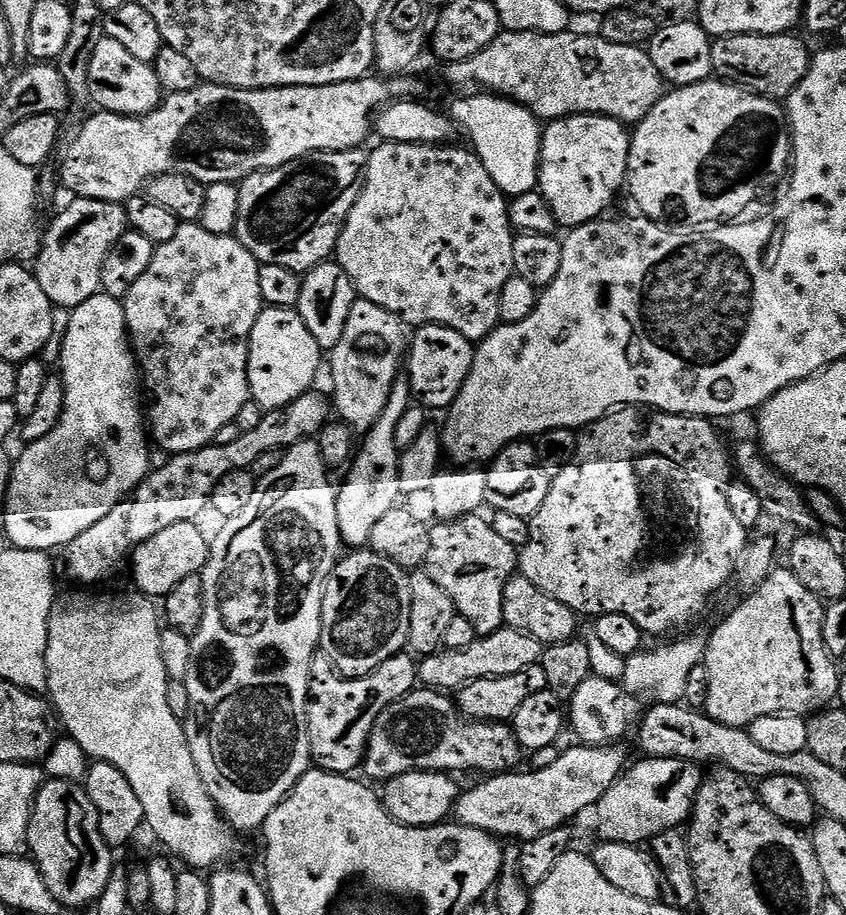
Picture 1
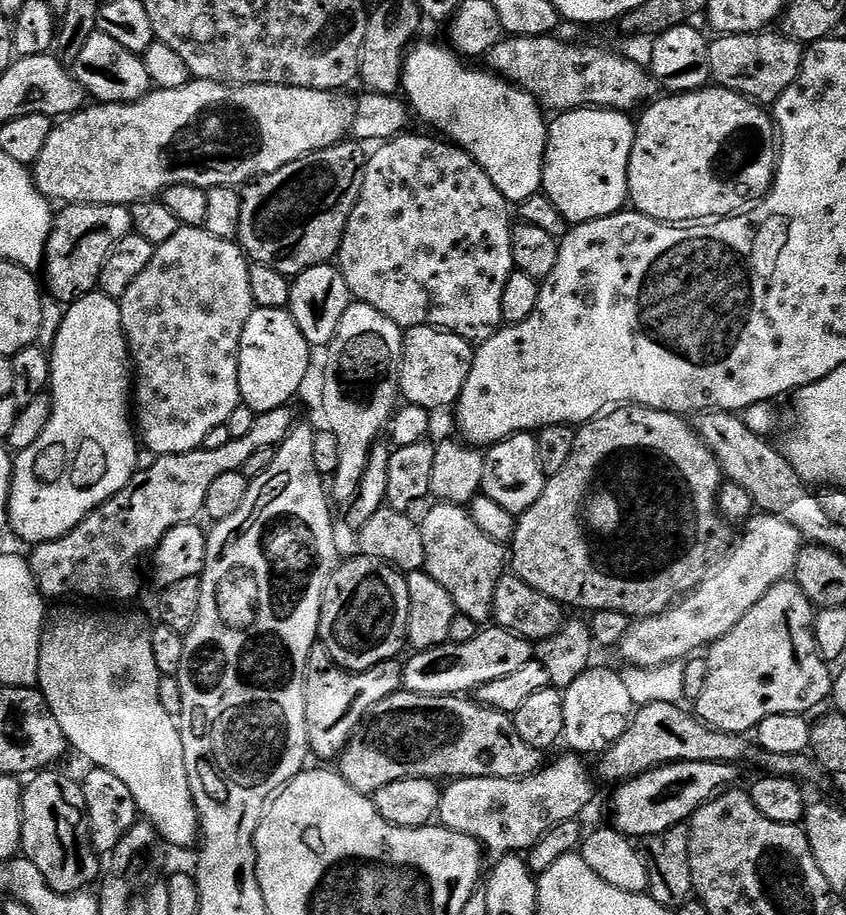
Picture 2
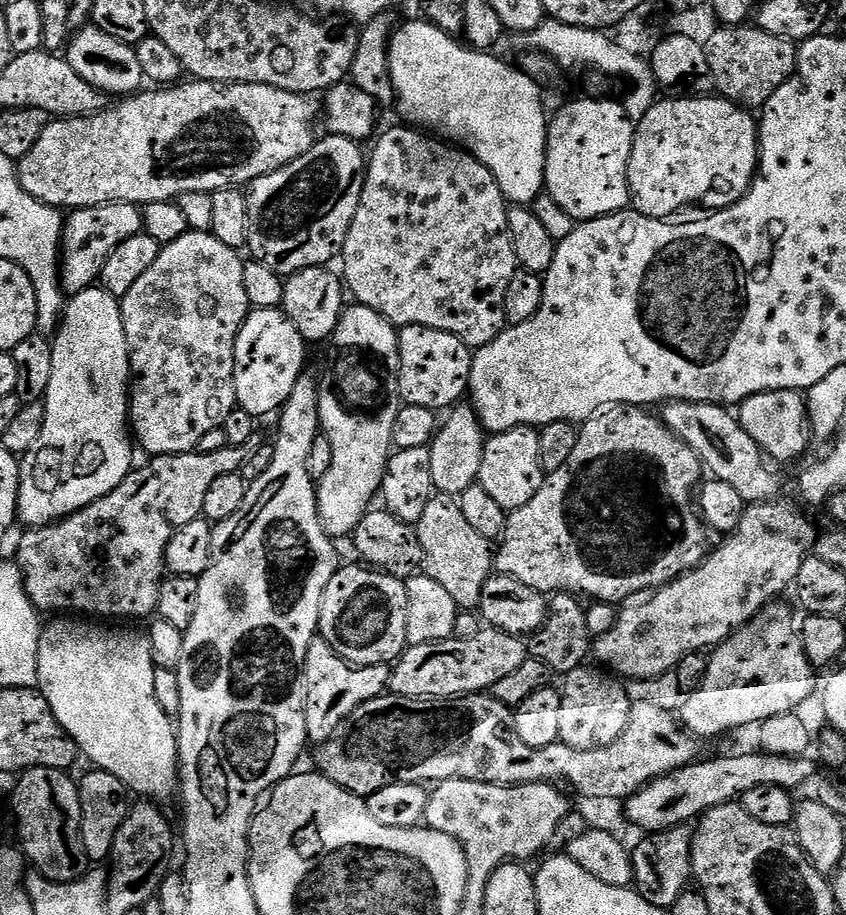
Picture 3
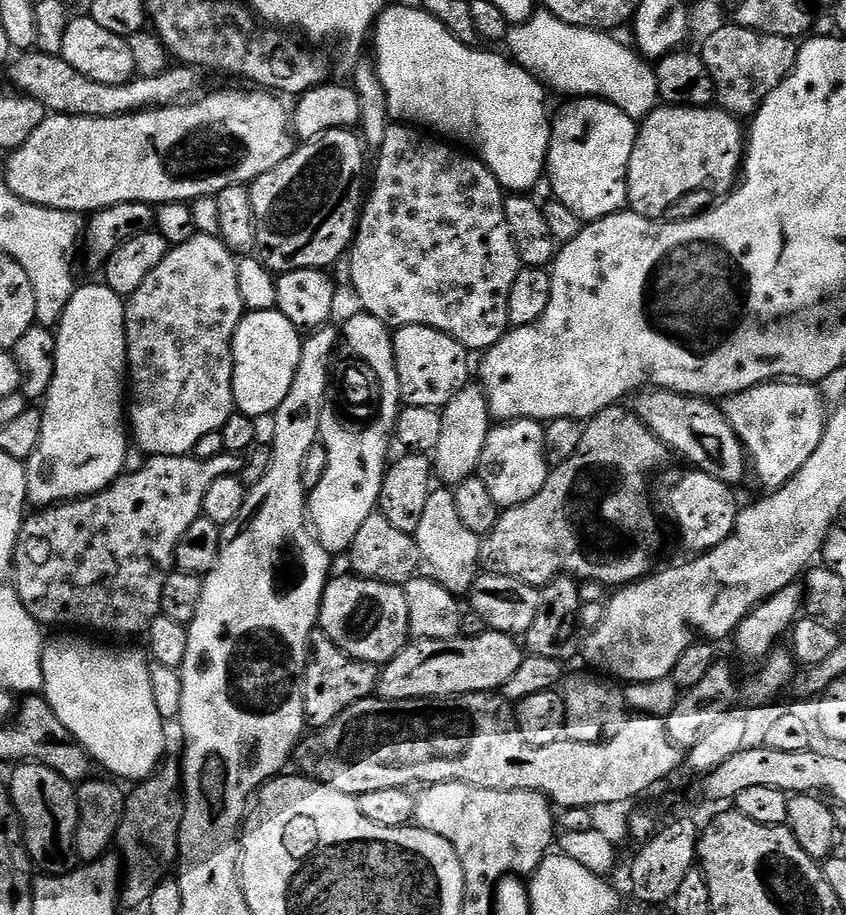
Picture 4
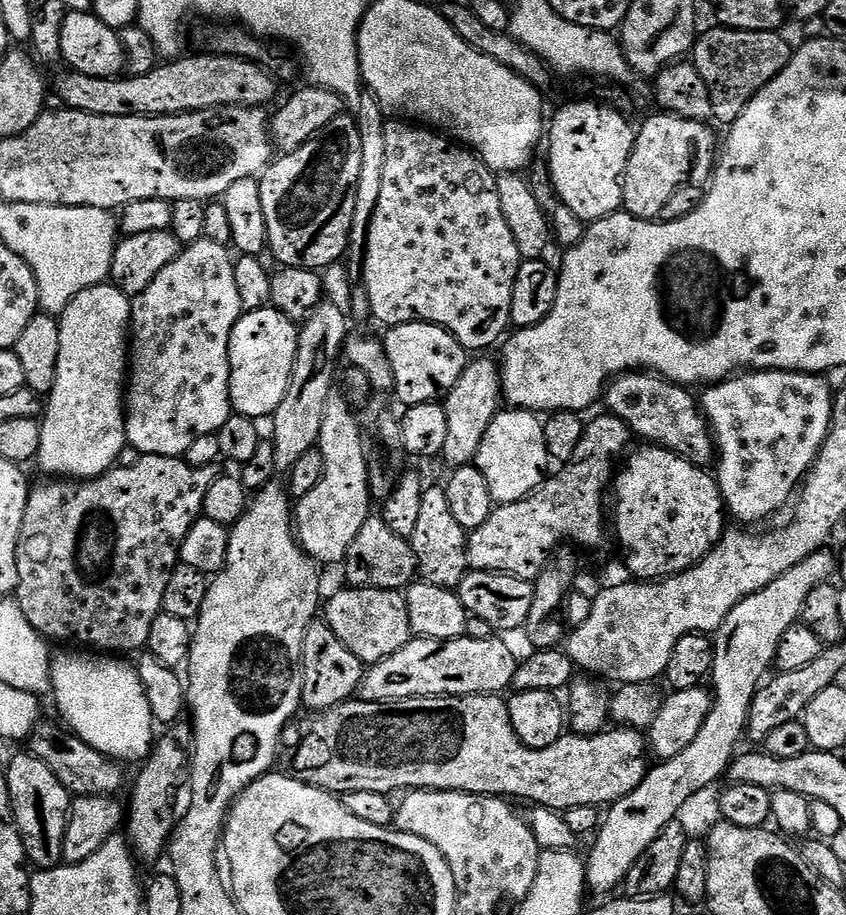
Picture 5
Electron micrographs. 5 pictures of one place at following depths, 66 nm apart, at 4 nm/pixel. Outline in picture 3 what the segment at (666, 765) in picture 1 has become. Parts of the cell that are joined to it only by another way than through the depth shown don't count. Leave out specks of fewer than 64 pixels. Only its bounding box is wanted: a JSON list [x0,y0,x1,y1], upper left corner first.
[623,750,818,834]

